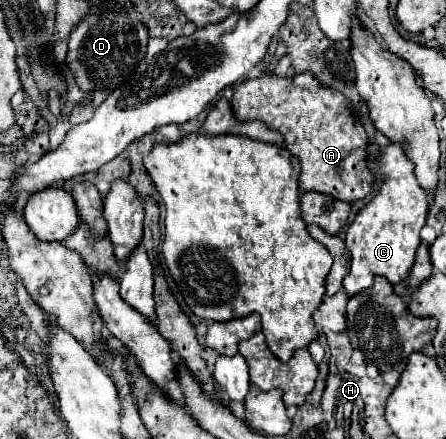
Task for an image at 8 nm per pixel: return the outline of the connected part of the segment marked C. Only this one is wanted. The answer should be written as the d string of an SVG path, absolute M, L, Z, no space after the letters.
M388 142L380 148L376 164L382 172L378 194L356 214L354 222L346 230L346 248L352 262L350 272L344 278L344 288L350 296L370 288L376 274L390 280L390 284L398 284L406 278L414 264L414 254L420 244L420 228L428 214L428 196L416 182L414 164L402 152L400 144Z

